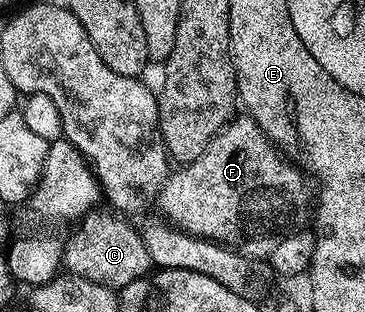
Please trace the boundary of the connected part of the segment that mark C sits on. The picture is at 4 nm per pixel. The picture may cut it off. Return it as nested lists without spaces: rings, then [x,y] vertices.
[[[101,209],[90,210],[72,227],[73,235],[65,242],[64,269],[83,280],[91,280],[108,290],[119,292],[127,284],[144,278],[154,269],[154,264],[147,252],[147,244],[143,244],[141,239],[141,230],[133,227],[129,223],[132,221],[126,220],[120,213]]]

